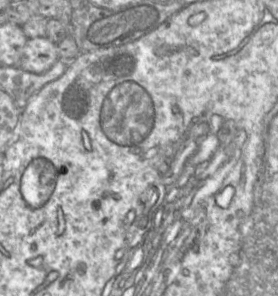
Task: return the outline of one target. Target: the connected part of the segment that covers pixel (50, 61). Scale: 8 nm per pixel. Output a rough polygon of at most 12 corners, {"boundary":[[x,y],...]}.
{"boundary":[[47,36],[28,39],[16,66],[42,74],[58,59]]}

